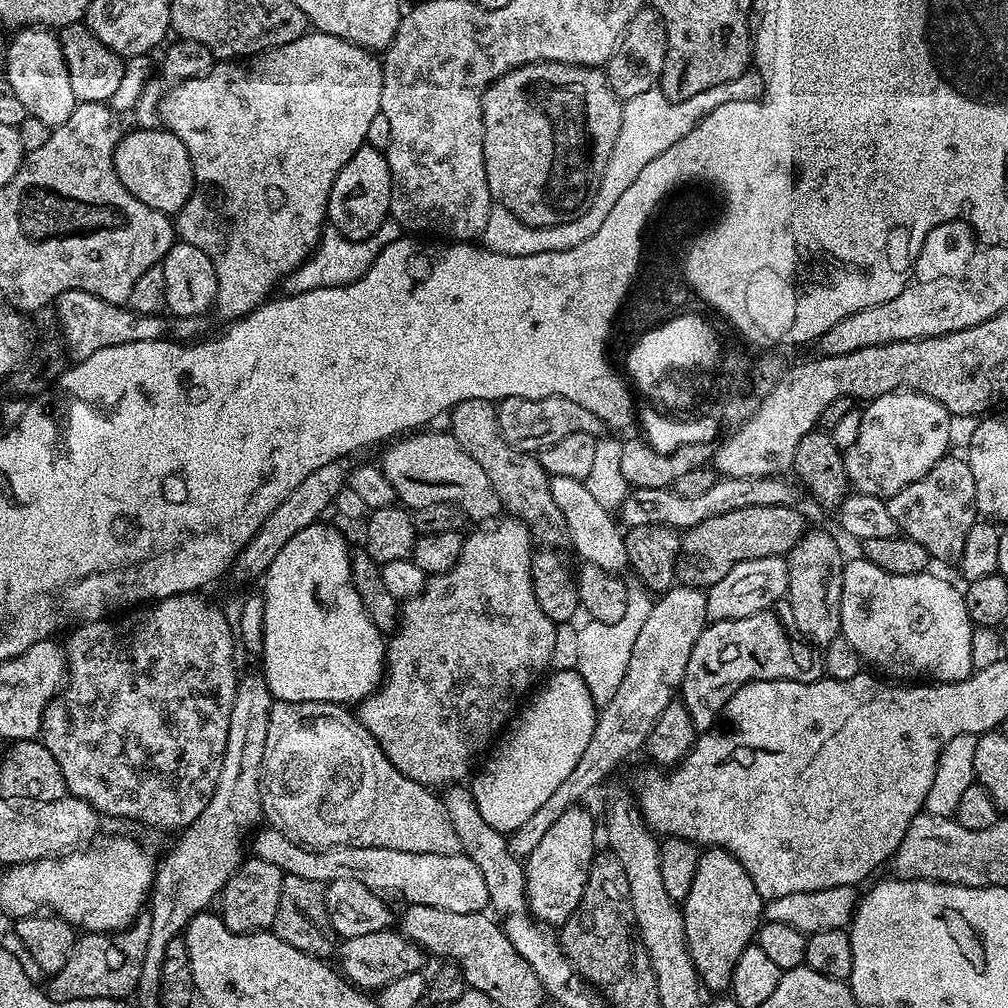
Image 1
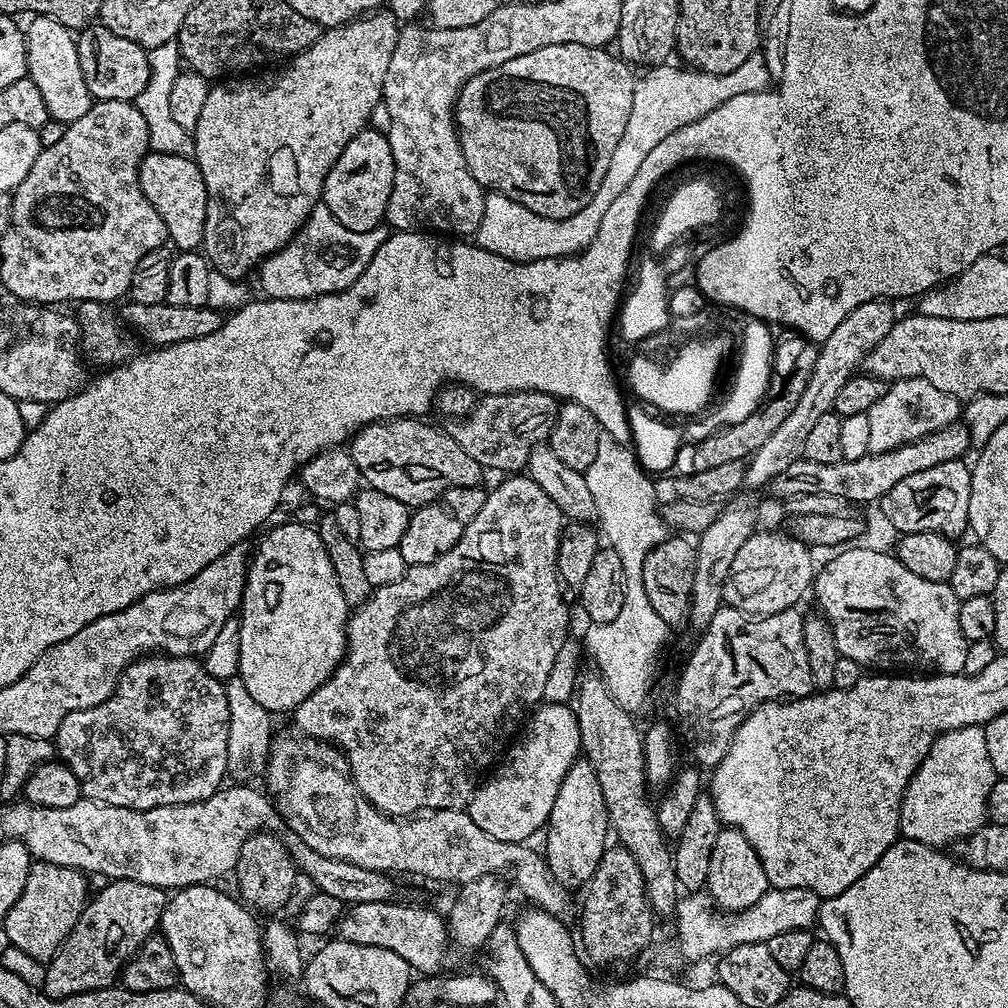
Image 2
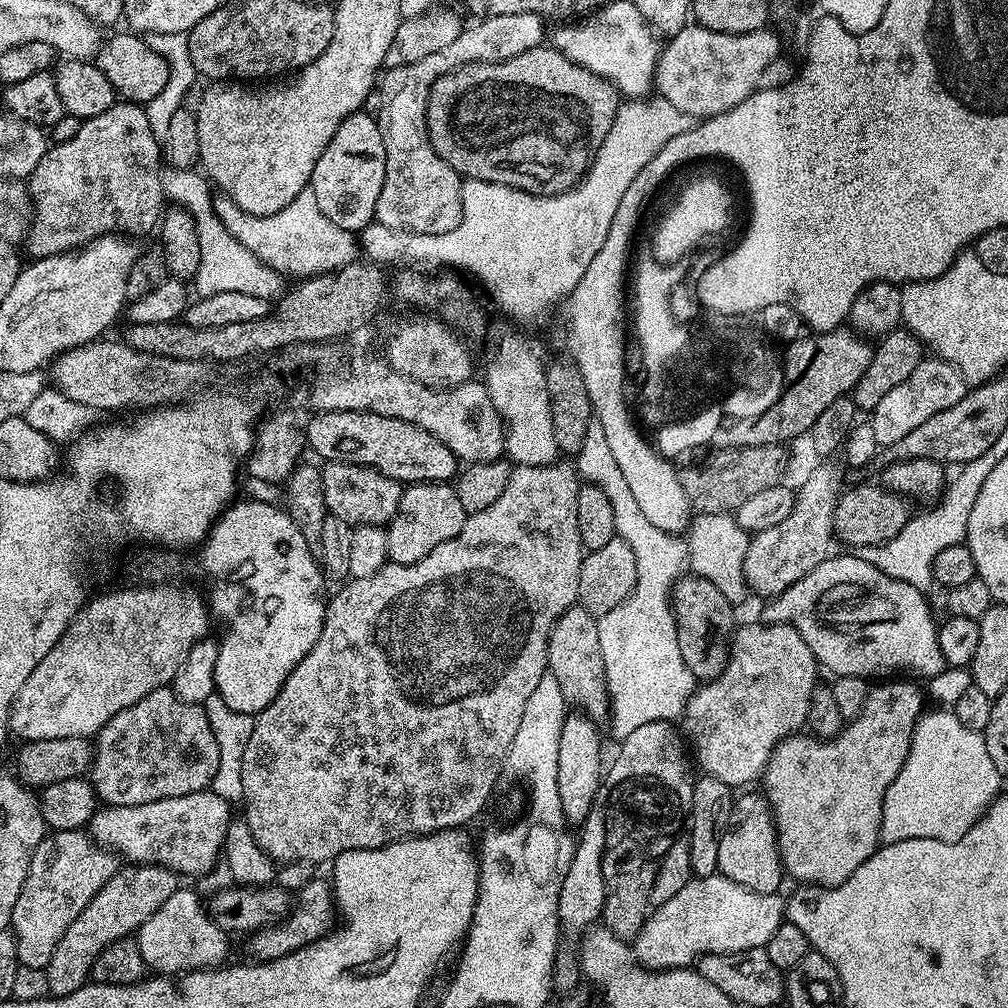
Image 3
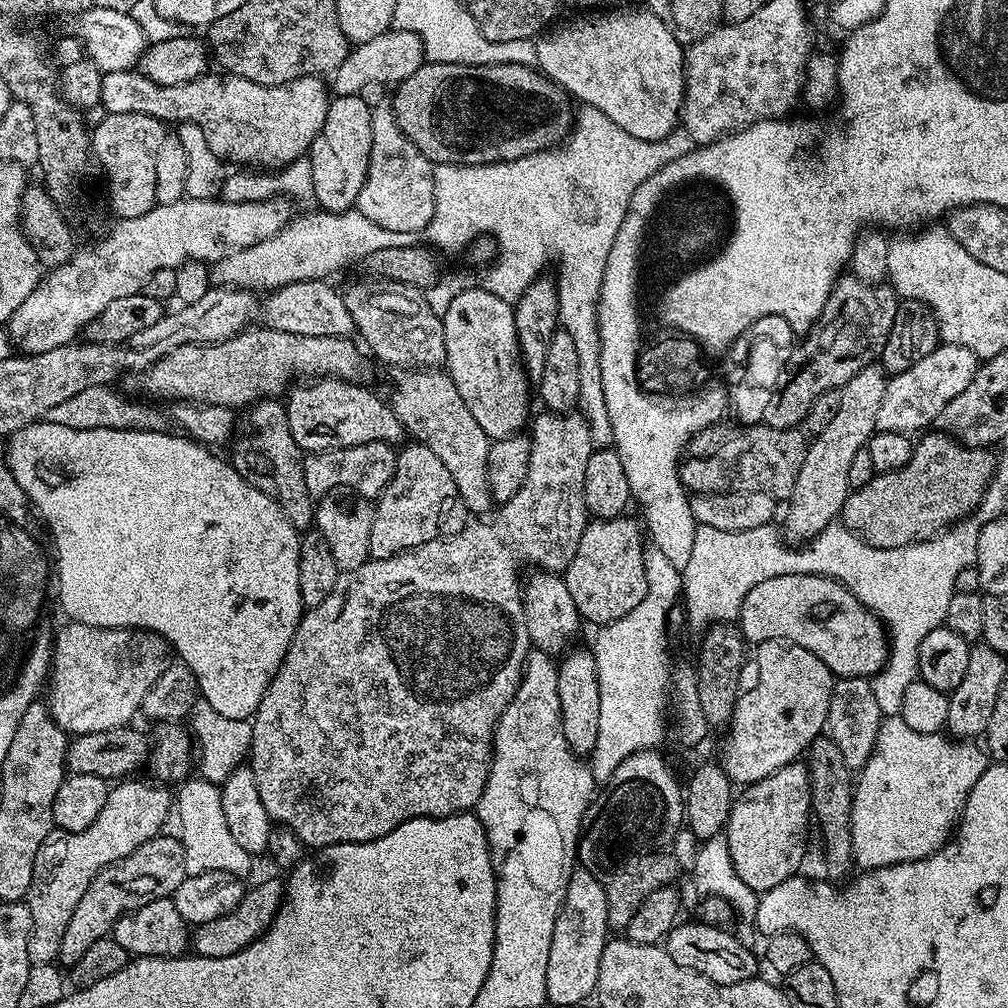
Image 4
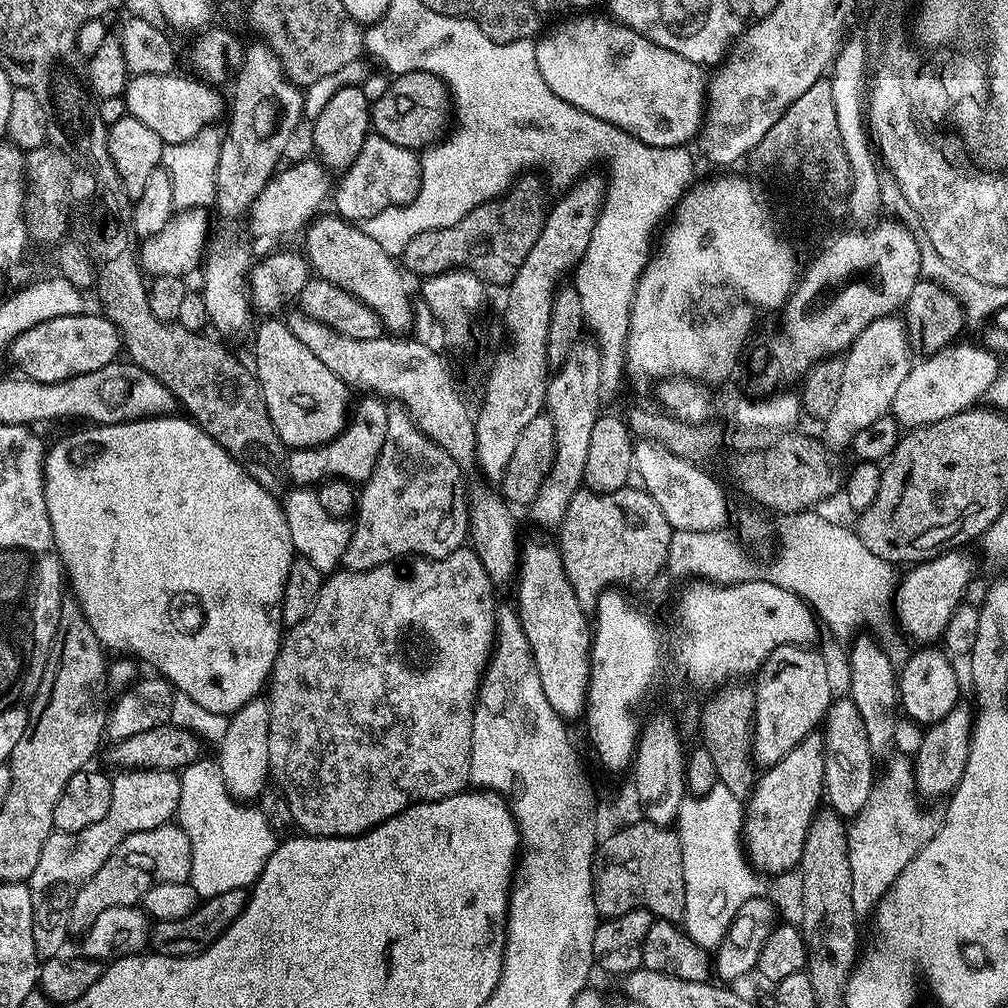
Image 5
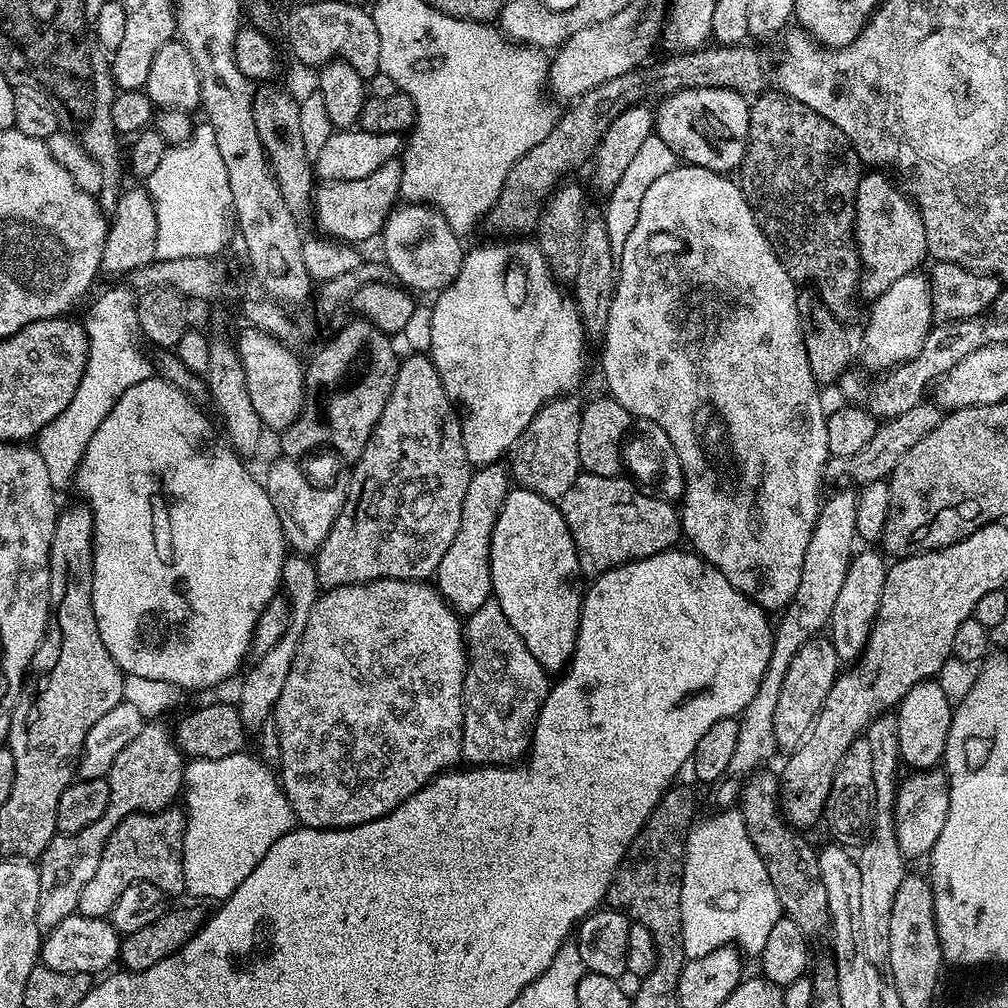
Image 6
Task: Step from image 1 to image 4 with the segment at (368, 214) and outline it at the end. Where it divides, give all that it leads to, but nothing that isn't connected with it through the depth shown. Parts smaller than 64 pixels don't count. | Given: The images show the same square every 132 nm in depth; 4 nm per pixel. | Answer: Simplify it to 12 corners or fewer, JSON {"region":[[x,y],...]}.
{"region":[[336,96],[310,149],[315,203],[355,209],[372,109]]}

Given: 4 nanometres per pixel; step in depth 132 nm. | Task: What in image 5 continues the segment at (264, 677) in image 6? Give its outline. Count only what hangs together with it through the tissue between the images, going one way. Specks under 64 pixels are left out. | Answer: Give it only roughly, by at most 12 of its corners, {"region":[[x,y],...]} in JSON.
{"region":[[270,706],[227,717],[218,763],[226,790],[252,802],[269,783]]}

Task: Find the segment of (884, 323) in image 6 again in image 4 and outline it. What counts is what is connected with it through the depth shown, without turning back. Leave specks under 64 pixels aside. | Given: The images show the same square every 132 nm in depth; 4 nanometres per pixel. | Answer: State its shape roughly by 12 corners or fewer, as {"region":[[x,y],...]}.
{"region":[[879,363],[840,389],[786,497],[799,546],[843,513],[850,461],[877,431],[889,377]]}

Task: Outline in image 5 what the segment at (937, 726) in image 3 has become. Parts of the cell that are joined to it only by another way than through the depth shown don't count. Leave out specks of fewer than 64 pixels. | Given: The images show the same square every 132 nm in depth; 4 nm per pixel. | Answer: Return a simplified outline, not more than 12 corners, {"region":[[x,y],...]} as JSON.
{"region":[[893,756],[847,825],[851,898],[873,915],[929,838]]}

